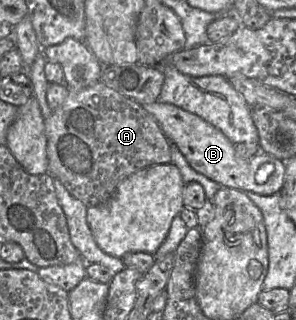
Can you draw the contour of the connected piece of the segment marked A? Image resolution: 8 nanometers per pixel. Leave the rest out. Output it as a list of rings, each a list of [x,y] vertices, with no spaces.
[[[99,81],[81,90],[69,90],[63,103],[44,120],[48,174],[57,178],[68,193],[86,208],[107,201],[118,185],[134,173],[155,165],[171,164],[170,141],[156,119],[142,105]]]

